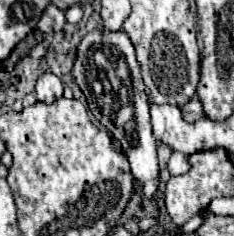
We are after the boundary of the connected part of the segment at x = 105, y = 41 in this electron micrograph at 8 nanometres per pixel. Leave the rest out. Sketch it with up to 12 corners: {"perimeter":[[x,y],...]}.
{"perimeter":[[124,30],[88,32],[72,80],[156,198],[156,138]]}

